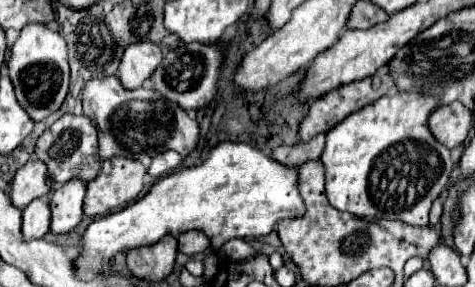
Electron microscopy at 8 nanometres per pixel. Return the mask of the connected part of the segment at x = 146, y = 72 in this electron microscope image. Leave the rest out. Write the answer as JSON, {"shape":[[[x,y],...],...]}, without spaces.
{"shape":[[[137,42],[133,46],[127,46],[119,66],[121,84],[127,90],[139,88],[145,80],[151,78],[151,74],[161,64],[161,60],[163,60],[163,52],[153,42]]]}

